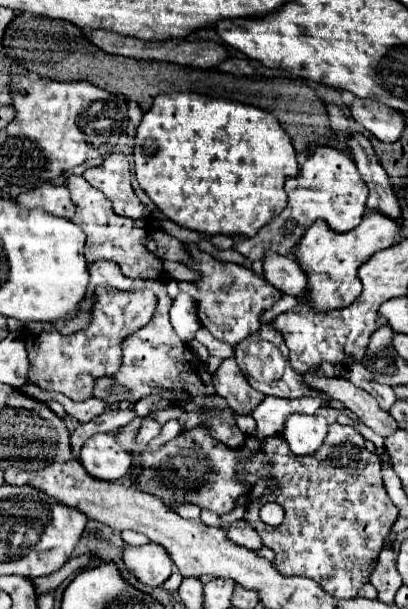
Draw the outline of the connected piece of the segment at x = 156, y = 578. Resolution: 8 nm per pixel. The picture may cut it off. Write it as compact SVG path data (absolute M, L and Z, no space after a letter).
M149 543L143 547L123 545L121 559L131 575L135 575L141 583L149 587L159 587L173 571L173 561L169 561L169 553L161 549L157 543Z

